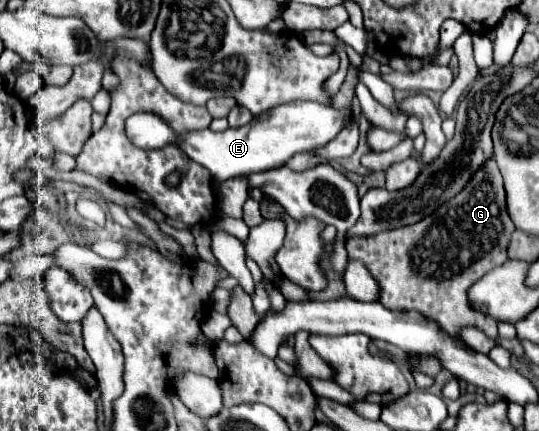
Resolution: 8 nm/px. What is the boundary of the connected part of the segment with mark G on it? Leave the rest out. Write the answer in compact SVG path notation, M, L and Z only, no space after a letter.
M495 160L485 162L471 178L471 182L463 188L461 194L439 206L433 214L423 218L421 222L415 222L413 226L403 226L397 230L387 230L369 238L349 238L347 240L347 252L351 260L359 260L365 264L365 268L371 272L371 276L377 280L381 292L379 302L389 310L415 310L421 312L425 318L431 318L439 324L439 328L461 340L459 332L467 326L479 328L489 338L497 338L497 322L493 318L485 318L483 314L475 312L467 302L467 288L477 282L481 276L491 272L493 268L505 264L507 256L505 250L509 246L509 238L513 234L515 226L507 216L505 208L505 190L503 190L503 178L495 164Z

